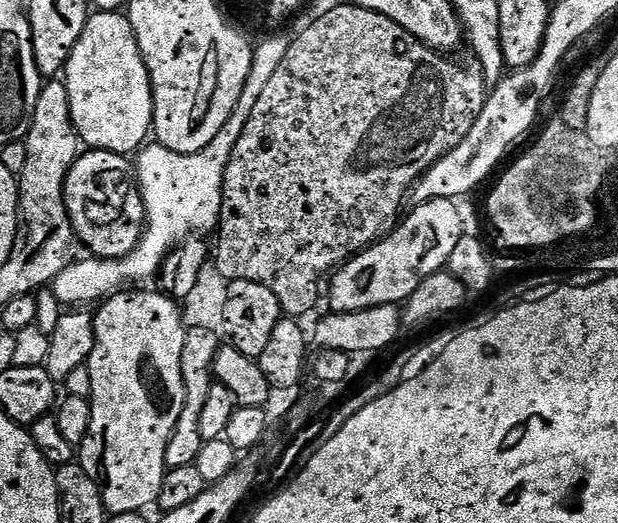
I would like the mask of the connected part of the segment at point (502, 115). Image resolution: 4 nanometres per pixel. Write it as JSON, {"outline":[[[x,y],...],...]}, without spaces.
{"outline":[[[540,51],[539,58],[526,68],[515,69],[507,73],[502,81],[485,97],[482,113],[475,120],[470,133],[443,158],[439,159],[423,176],[432,184],[432,188],[444,188],[444,200],[458,200],[458,197],[470,193],[478,184],[482,183],[499,164],[508,148],[518,141],[534,124],[540,106],[546,98],[545,91],[551,86],[554,72],[565,61],[565,56],[544,56]]]}

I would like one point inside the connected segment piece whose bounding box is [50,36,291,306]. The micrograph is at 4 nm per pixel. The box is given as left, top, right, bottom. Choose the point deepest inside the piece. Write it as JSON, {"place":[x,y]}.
{"place":[182,193]}

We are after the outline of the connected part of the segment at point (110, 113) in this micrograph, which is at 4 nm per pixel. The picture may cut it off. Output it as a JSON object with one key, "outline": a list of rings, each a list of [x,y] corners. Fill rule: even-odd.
{"outline":[[[96,10],[89,15],[82,38],[78,38],[64,67],[62,79],[68,91],[72,124],[81,145],[92,150],[129,154],[149,139],[152,79],[132,24],[123,11]]]}

